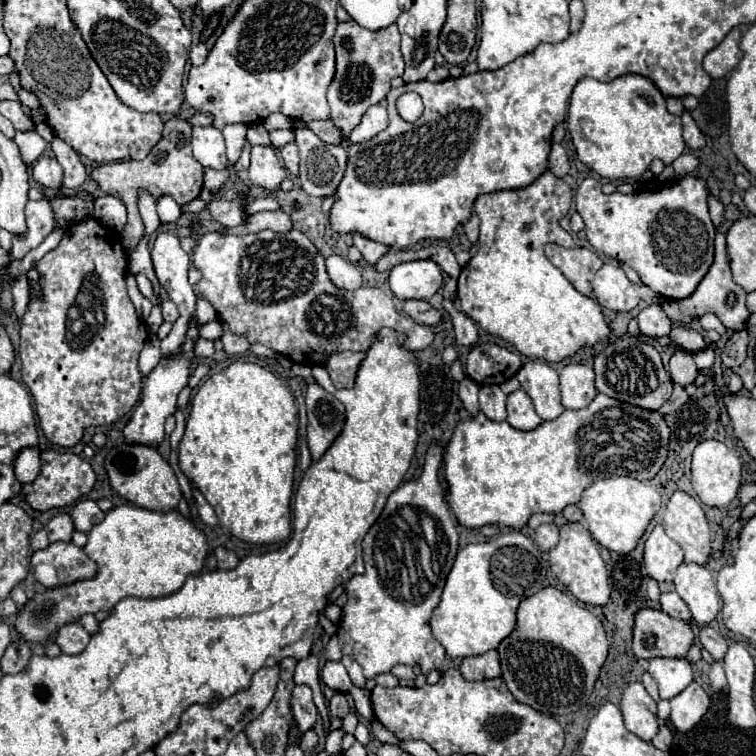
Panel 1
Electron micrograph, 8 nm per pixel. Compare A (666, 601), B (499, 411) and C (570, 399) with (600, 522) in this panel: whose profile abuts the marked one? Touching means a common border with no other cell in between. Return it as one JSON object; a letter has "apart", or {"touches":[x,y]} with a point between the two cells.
{"A":"apart","B":"apart","C":"apart"}

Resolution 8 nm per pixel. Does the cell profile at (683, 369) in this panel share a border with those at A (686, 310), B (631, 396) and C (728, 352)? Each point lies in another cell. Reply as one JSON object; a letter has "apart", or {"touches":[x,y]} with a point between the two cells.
{"A":"apart","B":{"touches":[670,377]},"C":"apart"}

